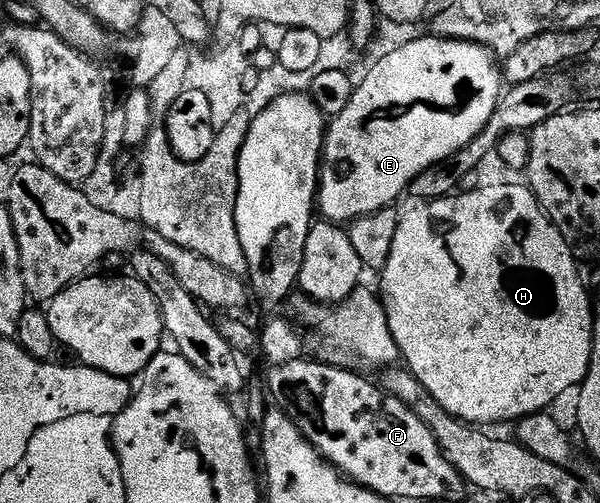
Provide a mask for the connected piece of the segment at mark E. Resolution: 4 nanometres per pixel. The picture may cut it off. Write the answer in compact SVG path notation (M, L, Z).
M431 35L418 37L415 41L403 40L396 47L392 55L384 55L374 61L375 65L362 77L362 82L353 86L353 93L348 99L348 105L339 114L332 117L328 128L325 130L325 145L322 148L320 180L318 182L316 209L319 214L323 213L325 220L330 223L349 223L360 217L366 217L369 213L378 213L381 209L389 209L395 204L401 193L409 190L410 184L418 175L434 165L447 161L452 154L460 151L468 145L476 135L492 119L492 111L496 111L498 98L504 92L503 74L491 52L483 45L471 44L469 41L455 41L448 38L438 38Z

